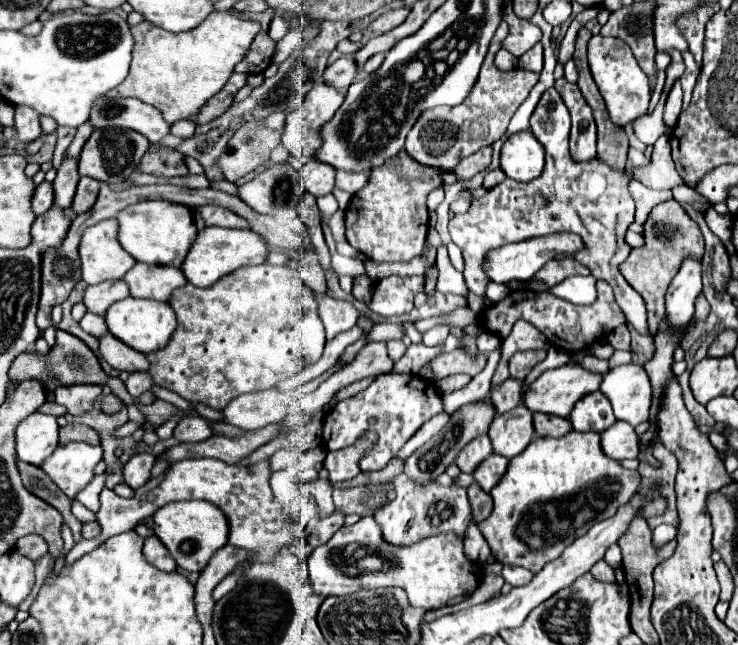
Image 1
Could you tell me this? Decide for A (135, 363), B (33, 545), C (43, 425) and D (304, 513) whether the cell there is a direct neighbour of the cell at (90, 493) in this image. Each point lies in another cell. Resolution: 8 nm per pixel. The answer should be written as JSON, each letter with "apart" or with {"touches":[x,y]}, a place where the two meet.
{"A":"apart","B":"apart","C":"apart","D":{"touches":[99,499]}}

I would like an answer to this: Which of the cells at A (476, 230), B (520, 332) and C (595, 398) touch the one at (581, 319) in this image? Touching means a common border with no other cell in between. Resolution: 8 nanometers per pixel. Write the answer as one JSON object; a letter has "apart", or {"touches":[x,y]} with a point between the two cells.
{"A":{"touches":[614,298]},"B":{"touches":[532,325]},"C":"apart"}

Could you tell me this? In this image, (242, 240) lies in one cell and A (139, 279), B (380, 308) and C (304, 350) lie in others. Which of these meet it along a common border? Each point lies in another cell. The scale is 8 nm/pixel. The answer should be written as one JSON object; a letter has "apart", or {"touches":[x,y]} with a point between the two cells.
{"A":{"touches":[183,274]},"B":"apart","C":{"touches":[224,276]}}

